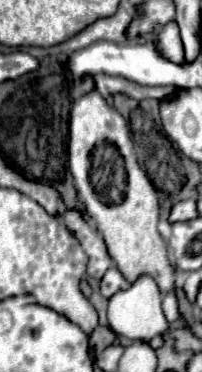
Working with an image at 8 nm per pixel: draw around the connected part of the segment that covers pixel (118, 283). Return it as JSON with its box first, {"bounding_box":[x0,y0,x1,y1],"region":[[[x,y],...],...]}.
{"bounding_box":[100,267,130,299],"region":[[[110,267],[110,269],[106,271],[106,275],[102,277],[102,283],[100,283],[102,295],[104,295],[106,299],[112,297],[114,293],[122,291],[122,289],[128,289],[128,287],[130,287],[130,283],[122,277],[122,273],[118,273],[116,267]]]}

